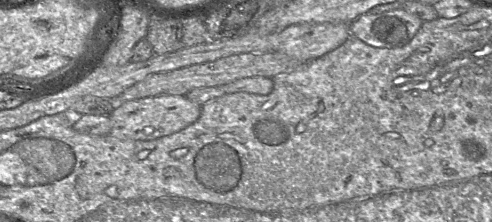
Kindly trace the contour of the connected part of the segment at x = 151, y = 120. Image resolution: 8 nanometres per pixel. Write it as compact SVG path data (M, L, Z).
M158 95L117 102L109 115L112 123L111 136L120 140L154 140L178 132L194 123L200 116L201 106L185 95Z

